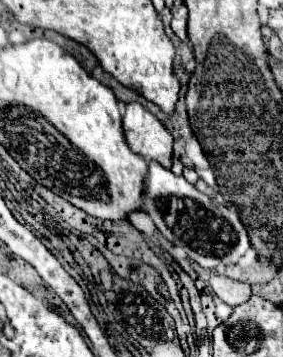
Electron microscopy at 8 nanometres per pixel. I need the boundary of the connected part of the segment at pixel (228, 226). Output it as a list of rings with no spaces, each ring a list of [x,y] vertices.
[[[148,161],[148,173],[142,191],[142,209],[146,209],[158,231],[170,243],[182,247],[186,255],[202,267],[216,269],[220,265],[232,265],[250,249],[252,243],[248,239],[248,231],[242,225],[234,205],[224,207],[214,203],[184,177],[176,177],[160,163]]]

